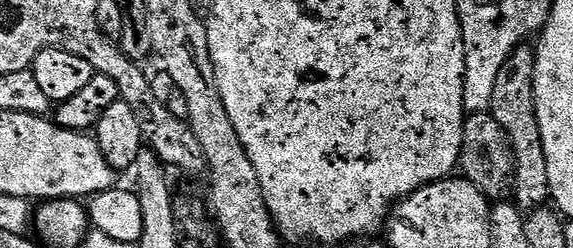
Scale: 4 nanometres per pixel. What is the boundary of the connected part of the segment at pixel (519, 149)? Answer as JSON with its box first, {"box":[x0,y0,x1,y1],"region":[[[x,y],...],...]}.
{"box":[488,43,551,211],"region":[[[526,43],[519,45],[508,59],[504,59],[504,67],[500,67],[500,75],[496,75],[496,88],[492,90],[492,103],[488,110],[496,123],[500,123],[504,135],[508,135],[508,143],[514,152],[512,201],[523,211],[543,208],[551,200],[548,159],[544,159],[544,139],[536,119],[535,71],[534,49]]]}

